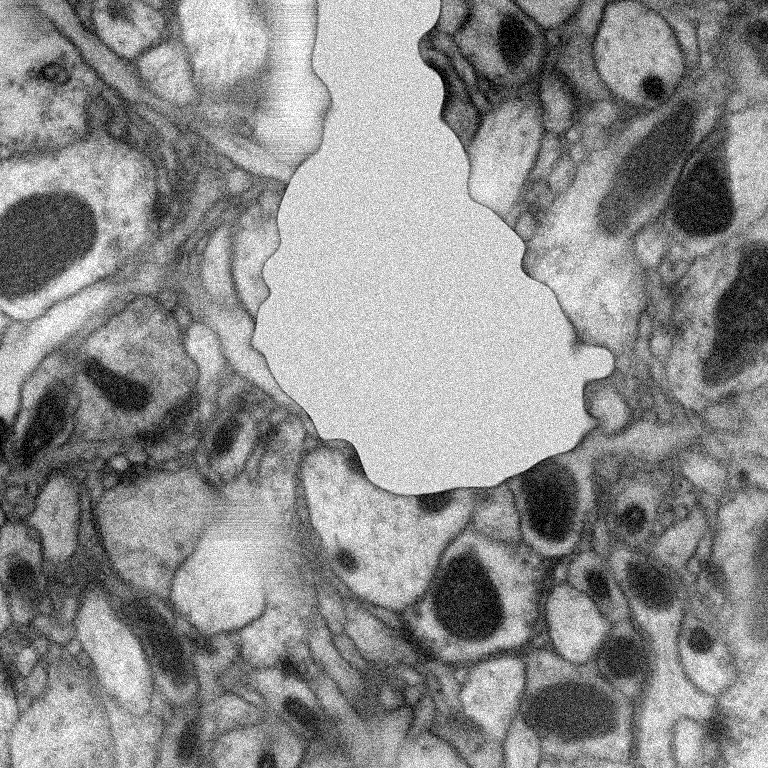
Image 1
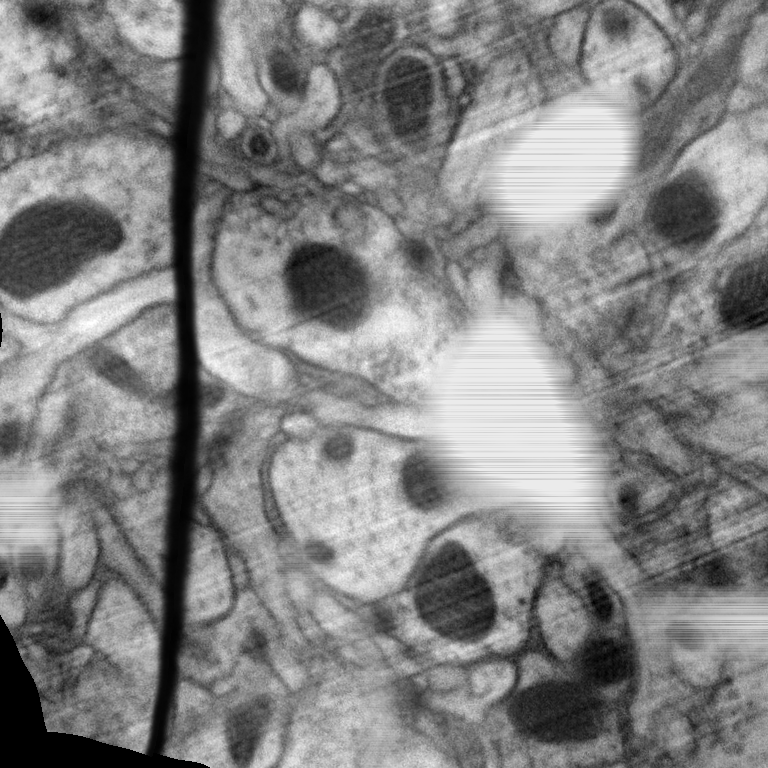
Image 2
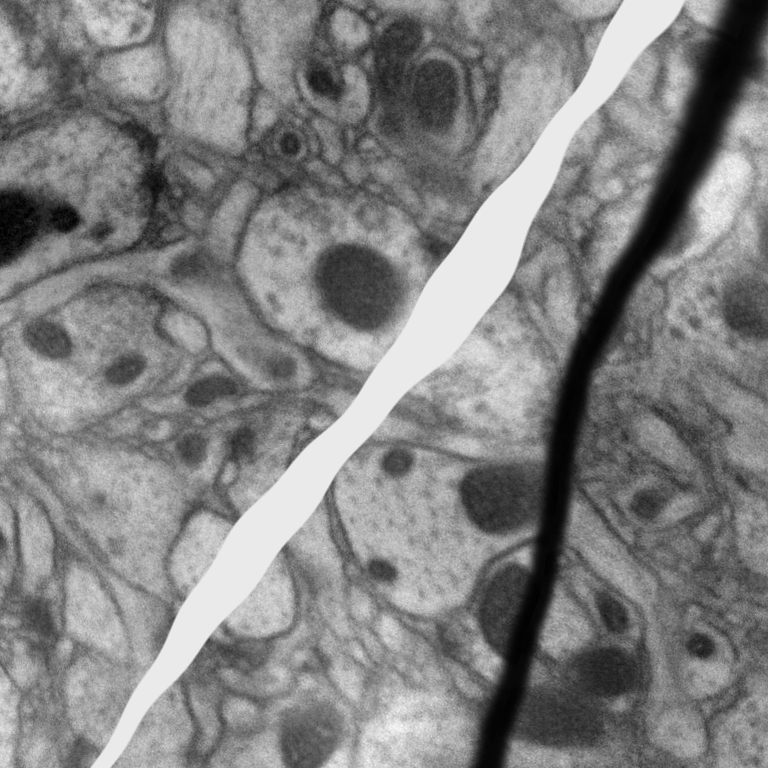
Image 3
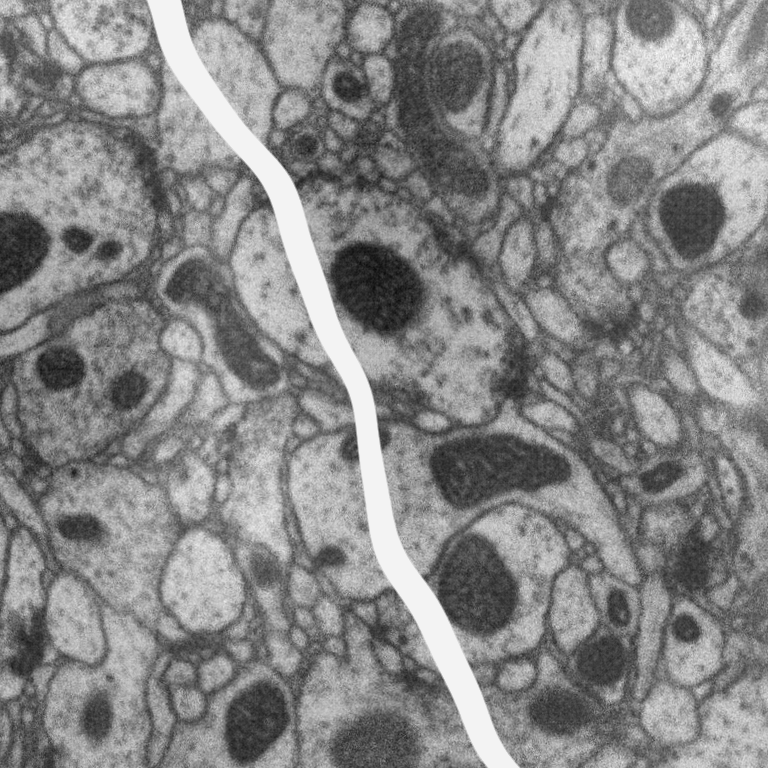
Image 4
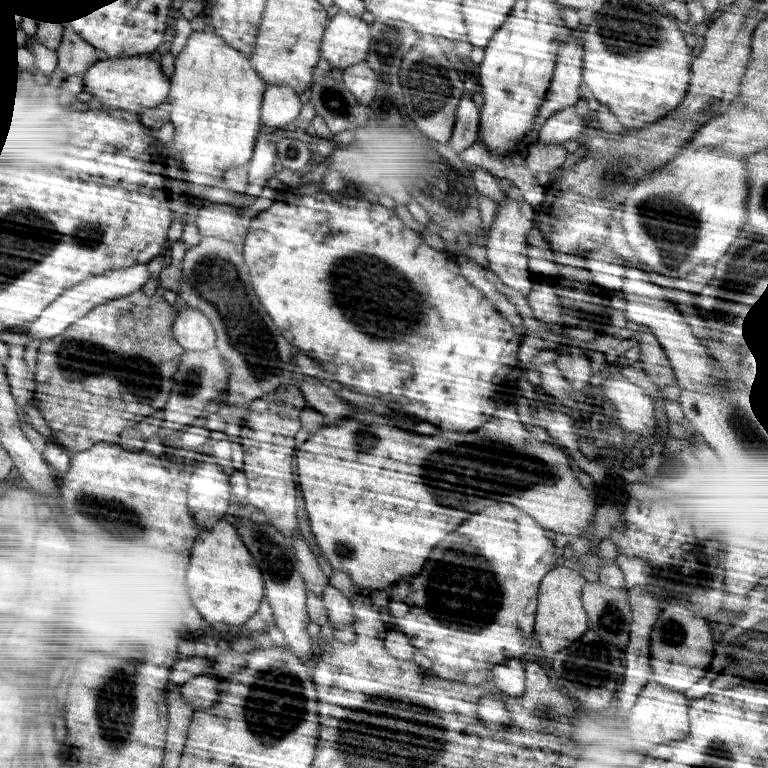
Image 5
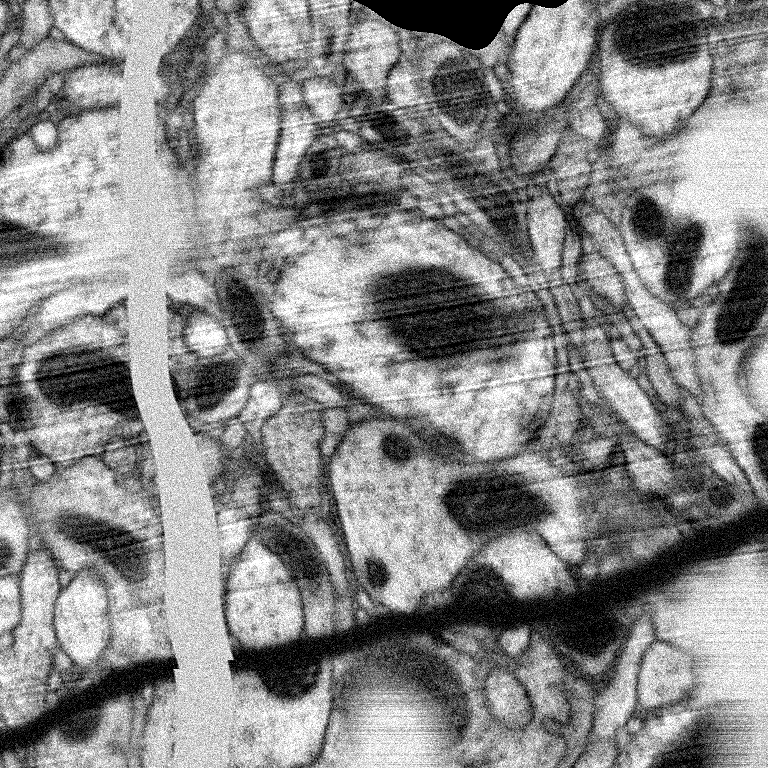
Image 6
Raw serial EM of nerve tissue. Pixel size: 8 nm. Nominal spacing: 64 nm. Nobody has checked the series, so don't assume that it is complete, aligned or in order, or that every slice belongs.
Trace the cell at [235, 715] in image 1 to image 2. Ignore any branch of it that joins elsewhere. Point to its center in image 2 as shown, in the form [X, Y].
[191, 701]

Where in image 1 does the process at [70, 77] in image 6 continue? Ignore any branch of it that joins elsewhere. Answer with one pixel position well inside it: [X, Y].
[165, 69]

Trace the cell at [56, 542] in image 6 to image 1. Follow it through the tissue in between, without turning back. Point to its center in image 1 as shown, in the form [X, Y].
[150, 521]

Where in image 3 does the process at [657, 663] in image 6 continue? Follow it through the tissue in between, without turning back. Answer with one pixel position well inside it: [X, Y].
[681, 734]

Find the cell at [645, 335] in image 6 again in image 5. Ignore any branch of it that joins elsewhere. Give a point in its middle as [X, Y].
[657, 367]

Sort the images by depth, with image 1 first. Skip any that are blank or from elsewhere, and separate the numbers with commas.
1, 2, 3, 4, 5, 6

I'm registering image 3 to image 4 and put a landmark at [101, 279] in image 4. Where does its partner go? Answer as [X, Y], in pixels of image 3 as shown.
[88, 257]

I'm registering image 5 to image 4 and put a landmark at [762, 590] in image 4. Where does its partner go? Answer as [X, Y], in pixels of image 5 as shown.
[754, 593]

